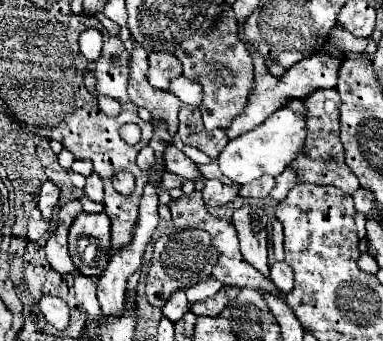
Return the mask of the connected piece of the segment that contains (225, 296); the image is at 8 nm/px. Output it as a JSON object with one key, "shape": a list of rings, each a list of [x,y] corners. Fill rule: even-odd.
{"shape":[[[223,286],[213,298],[191,304],[191,310],[193,310],[195,316],[217,316],[217,314],[221,314],[221,310],[231,300],[237,298],[237,294],[239,294],[239,288],[235,288],[235,286]]]}

